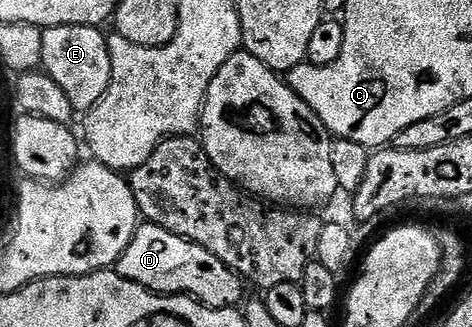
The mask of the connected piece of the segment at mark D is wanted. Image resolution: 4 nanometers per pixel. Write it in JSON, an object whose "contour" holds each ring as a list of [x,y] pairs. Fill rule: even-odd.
{"contour":[[[145,220],[138,225],[131,244],[127,244],[115,269],[119,276],[154,290],[156,294],[184,294],[186,298],[193,298],[216,310],[237,308],[243,302],[243,279],[240,274],[223,264],[223,260],[211,256],[207,248],[180,238],[156,222]]]}

